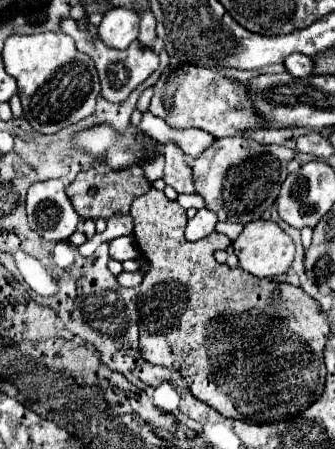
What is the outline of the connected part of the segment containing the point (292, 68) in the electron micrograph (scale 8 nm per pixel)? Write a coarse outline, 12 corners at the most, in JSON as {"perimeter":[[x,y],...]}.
{"perimeter":[[289,55],[283,63],[293,77],[313,73],[305,55]]}

